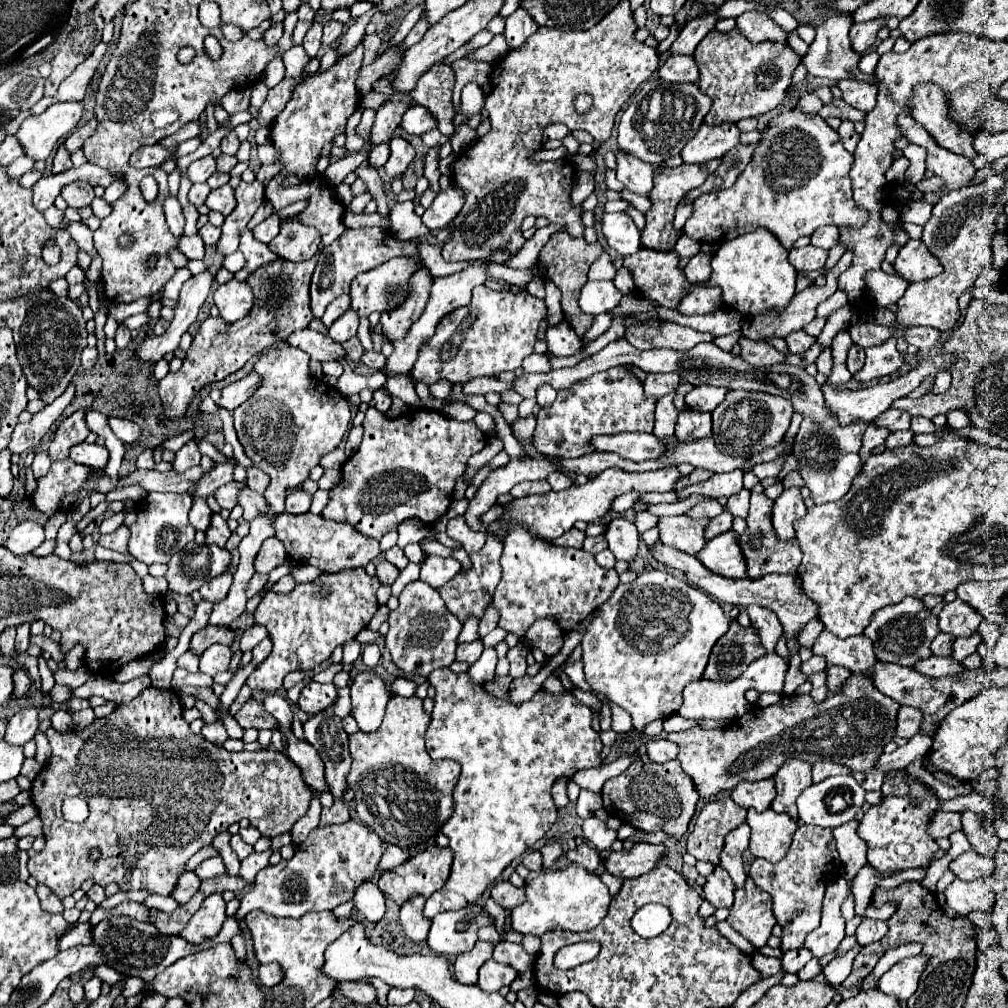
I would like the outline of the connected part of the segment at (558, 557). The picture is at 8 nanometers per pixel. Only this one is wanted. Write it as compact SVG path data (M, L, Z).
M512 525L504 535L504 543L506 551L502 551L500 557L502 581L496 587L494 605L500 609L498 625L516 633L520 639L526 627L540 617L554 617L562 631L570 631L578 621L600 607L620 583L614 569L600 567L594 555L584 549L562 549L546 543L532 537L532 533L522 525Z

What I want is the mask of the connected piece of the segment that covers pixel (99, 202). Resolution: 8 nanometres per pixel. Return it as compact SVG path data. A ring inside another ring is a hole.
M96 197L96 199L90 203L90 207L92 207L92 211L94 211L94 215L96 215L98 219L108 217L108 215L110 215L110 211L112 211L112 205L110 205L110 203L106 203L106 201L104 201L104 199L100 199L100 197Z

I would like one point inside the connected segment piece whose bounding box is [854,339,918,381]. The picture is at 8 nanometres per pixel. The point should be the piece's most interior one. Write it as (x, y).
(880, 361)

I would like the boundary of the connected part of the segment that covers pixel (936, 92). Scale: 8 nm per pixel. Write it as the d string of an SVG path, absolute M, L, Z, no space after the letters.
M920 83L910 97L910 115L934 135L940 147L956 151L968 159L976 157L972 135L960 133L960 127L948 117L946 95L936 83Z

